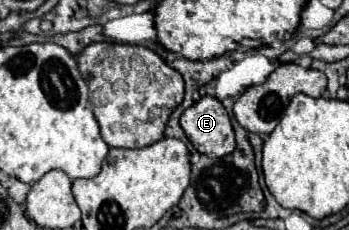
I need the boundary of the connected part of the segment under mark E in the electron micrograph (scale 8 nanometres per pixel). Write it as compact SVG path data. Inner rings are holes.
M206 95L188 107L180 117L180 125L202 155L224 157L236 149L230 115L216 97Z

